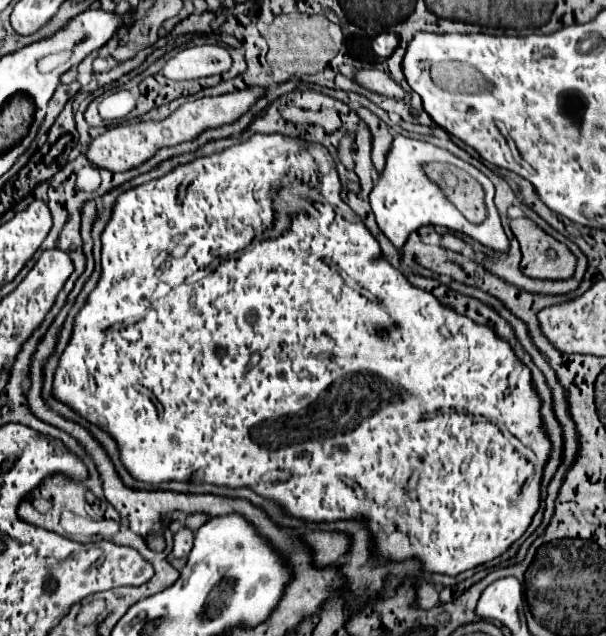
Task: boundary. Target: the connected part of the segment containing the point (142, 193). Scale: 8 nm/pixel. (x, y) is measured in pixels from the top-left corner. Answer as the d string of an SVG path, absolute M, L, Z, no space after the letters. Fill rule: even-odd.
M258 133L258 134L255 134L255 135L253 135L253 136L252 136L252 137L251 137L251 138L250 138L250 139L248 139L248 140L247 140L247 141L244 141L244 143L238 143L238 145L234 145L234 147L228 147L228 149L224 149L224 151L220 151L220 153L212 153L212 155L206 155L206 157L198 157L198 159L194 159L194 161L192 161L192 162L190 162L190 163L186 163L186 165L178 165L178 167L174 167L174 169L172 169L172 171L170 171L170 173L166 173L166 175L164 175L164 177L160 177L160 179L154 179L154 181L150 181L150 183L142 183L142 185L138 185L138 187L134 187L134 189L128 189L128 191L124 191L124 193L120 193L120 195L118 195L118 199L116 199L116 203L114 203L114 205L112 205L112 209L110 209L110 221L108 221L108 223L106 223L106 227L104 227L104 231L102 231L102 237L100 237L100 239L102 239L102 273L100 273L100 279L98 279L98 283L96 283L96 287L94 287L94 291L92 291L92 293L90 293L90 295L88 295L88 299L86 299L86 303L84 303L84 307L82 307L82 309L80 309L80 313L78 313L78 315L76 315L76 319L74 319L74 327L72 327L72 337L70 337L70 341L68 341L68 345L66 345L66 349L64 349L64 353L62 353L62 355L60 355L60 361L58 361L58 367L56 367L56 373L54 373L54 385L52 385L52 395L54 395L54 397L56 397L56 399L60 399L60 401L62 401L62 403L66 403L66 405L68 405L68 407L70 407L70 409L72 409L72 411L74 411L74 413L78 413L78 415L80 415L80 417L84 417L84 419L86 419L86 421L90 421L90 423L94 423L94 425L98 425L98 427L100 427L100 429L102 429L102 431L106 431L106 433L108 433L108 435L112 435L112 437L114 437L114 441L116 441L116 445L118 445L118 451L120 451L120 461L122 461L122 465L124 465L124 467L126 467L126 471L128 471L128 473L130 473L130 475L132 475L132 477L134 477L134 479L136 479L136 481L144 481L144 483L150 483L150 485L160 485L160 483L166 483L166 481L188 481L188 479L194 479L194 477L196 477L196 475L206 475L206 483L212 483L212 485L224 485L224 487L230 487L230 489L238 489L238 487L248 487L248 489L252 489L252 491L254 491L254 493L256 493L256 495L260 495L260 497L264 497L264 499L270 499L270 501L274 501L274 503L276 503L276 505L278 505L278 507L280 507L280 511L282 511L282 513L286 513L286 515L290 515L290 517L294 517L294 519L300 519L300 521L306 521L306 523L334 523L334 521L348 521L348 519L364 519L364 523L366 523L366 527L368 527L368 531L370 531L370 535L372 535L372 557L374 557L374 559L380 559L380 561L406 561L406 559L418 559L418 561L420 561L420 563L422 563L422 571L426 571L426 573L440 573L440 575L450 575L450 577L456 577L456 575L460 575L460 573L464 573L464 571L468 571L468 569L474 569L474 567L478 567L478 565L482 565L482 563L488 563L488 561L492 561L492 559L496 559L496 557L500 557L500 555L502 555L502 553L506 553L506 551L508 551L508 549L510 549L510 545L512 545L512 543L514 543L514 541L518 541L518 539L520 539L520 537L522 537L522 535L524 535L524 531L526 531L526 529L528 529L528 527L530 527L530 523L532 523L532 517L534 517L534 515L536 515L536 511L538 511L538 509L540 509L540 499L542 499L542 495L540 495L540 485L542 485L542 475L544 475L544 467L546 467L546 463L548 463L548 457L550 457L550 451L552 451L552 441L550 441L550 437L548 437L548 433L546 433L546 429L544 429L544 423L542 423L542 417L540 417L540 407L542 407L542 401L540 401L540 397L538 397L538 393L536 393L536 389L534 389L534 381L532 381L532 373L530 373L530 369L528 369L528 367L526 367L526 365L524 365L524 363L522 363L522 361L520 361L520 359L518 359L518 357L516 357L516 353L514 353L514 349L512 349L512 347L510 347L510 343L508 343L508 341L506 341L506 339L502 339L502 337L500 337L500 335L498 335L498 333L496 333L496 331L494 331L494 329L492 329L492 327L488 327L488 325L478 325L478 323L474 323L474 321L472 321L472 319L470 319L470 317L466 317L466 315L460 315L460 313L456 313L456 309L454 309L454 307L450 307L450 305L444 305L444 303L440 303L440 301L438 301L438 299L436 299L436 297L434 297L434 295L432 295L432 293L428 293L428 291L422 291L422 289L418 289L418 287L414 287L414 285L412 285L412 283L410 283L410 281L408 281L408 279L406 279L406 277L404 277L404 275L402 275L402 273L400 273L400 271L398 271L398 269L394 269L394 267L392 267L392 265L390 265L390 263L388 263L388 261L386 261L386 259L384 259L384 257L382 257L382 251L380 251L380 247L378 247L378 241L376 241L376 237L372 237L372 233L370 233L370 231L368 231L368 229L366 229L366 227L364 227L364 221L362 221L362 219L360 219L360 217L358 217L358 215L356 215L356 213L354 213L354 211L352 211L352 209L350 209L350 207L348 207L348 205L346 205L346 203L344 203L344 201L342 201L342 197L340 197L340 191L342 191L342 185L340 185L340 175L338 175L338 171L336 171L336 163L334 163L334 159L332 159L332 157L330 157L330 153L328 153L328 149L326 149L326 147L324 147L324 145L316 145L316 143L308 143L308 141L304 141L304 139L300 139L300 137L284 137L284 135L280 135L280 133L270 133L270 134L269 134L269 135L265 135L265 134L260 134L260 133ZM182 179L192 179L192 180L191 180L191 181L190 181L190 183L188 183L188 185L187 185L187 186L186 186L186 188L185 188L185 191L184 191L184 183L182 183L182 187L180 187L180 193L178 193L178 191L176 191L176 187L178 187L178 183L180 183L180 181L182 181ZM291 180L294 180L294 181L300 181L300 183L308 183L308 185L310 185L310 186L314 186L314 187L316 187L316 189L318 189L318 191L320 191L320 195L322 195L322 197L320 197L320 199L322 199L322 203L320 203L320 207L318 207L318 209L320 209L320 213L322 213L322 215L320 215L320 217L318 217L318 219L314 219L314 217L310 217L310 215L308 215L308 213L303 213L303 212L300 212L300 213L297 213L297 214L295 214L295 215L294 215L294 216L292 216L292 218L291 218L291 220L290 220L290 228L289 228L289 229L288 229L288 230L287 230L287 231L286 231L286 233L284 233L284 235L280 235L280 237L268 237L268 239L262 239L262 241L260 241L260 243L258 243L258 245L254 245L254 247L252 247L252 249L248 249L248 245L250 245L250 243L252 243L252 241L254 241L254 239L256 239L256 237L258 237L258 235L260 235L260 233L262 233L262 231L264 231L264 229L266 229L266 227L270 227L270 225L273 225L273 217L274 217L274 206L273 206L273 204L272 204L272 203L271 203L271 200L270 200L270 193L269 193L269 188L270 188L270 189L271 189L271 187L272 187L272 186L271 186L271 184L276 184L276 186L275 186L275 187L273 187L273 189L275 189L275 190L279 190L279 182L280 182L280 190L284 190L284 188L285 188L285 187L286 187L286 185L287 185L287 184L288 184L288 183L289 183L289 182L290 182L290 181L291 181ZM162 193L178 193L178 197L176 197L176 201L174 201L174 205L172 205L172 221L170 221L170 219L168 219L168 223L166 223L166 229L162 229ZM198 269L206 269L206 271L208 271L208 275L204 275L204 277L200 277L200 279L198 279L198 277L192 277L192 275L194 275L194 273L196 273L196 271L198 271ZM216 347L228 347L228 351L226 351L226 355L224 355L224 357L222 357L222 359L220 359L220 357L216 357L216 355L214 355L214 349L216 349ZM254 351L258 351L258 353L260 353L260 355L262 355L262 359L260 359L260 363L258 363L258 365L256 365L256 367L254 367L254 369L252 369L252 371L248 371L248 373L246 373L246 363L248 363L248 359L250 359L250 353L254 353ZM338 361L346 361L346 367L350 367L350 365L356 365L356 371L350 371L350 369L342 369L342 365L338 365Z

